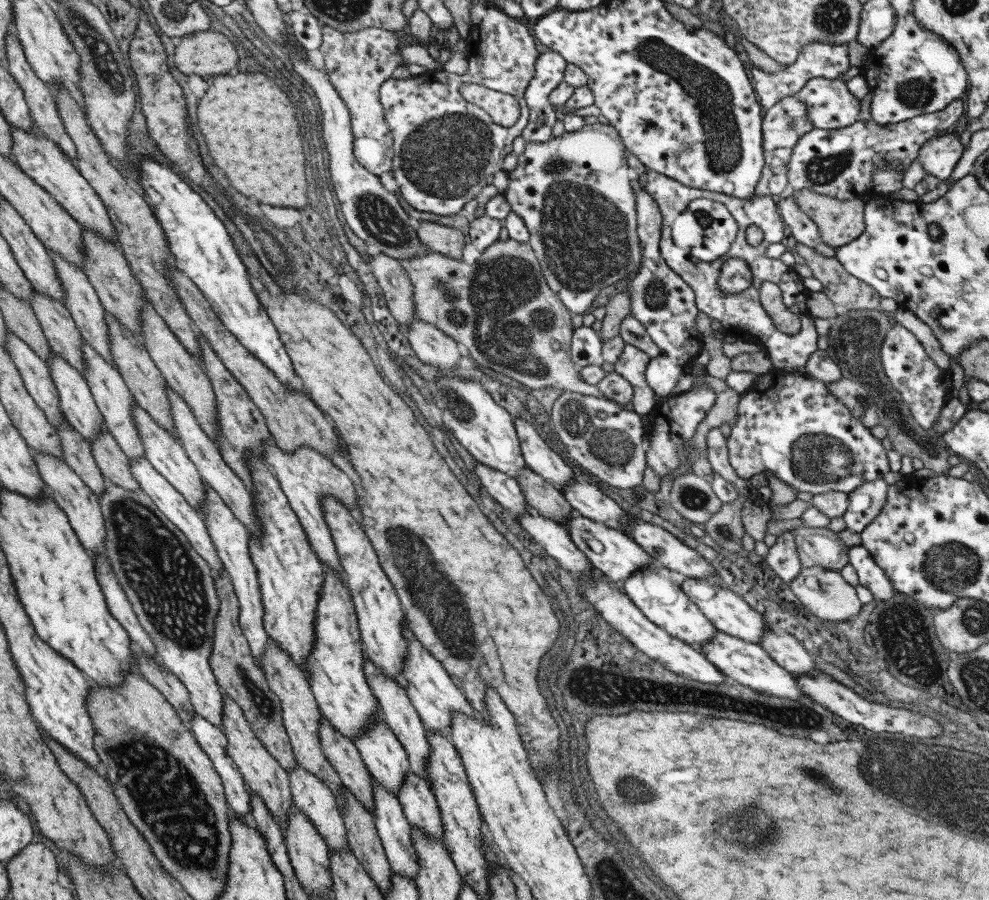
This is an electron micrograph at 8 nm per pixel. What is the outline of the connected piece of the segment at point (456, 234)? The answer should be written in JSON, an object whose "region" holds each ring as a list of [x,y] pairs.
{"region":[[[431,221],[421,223],[417,235],[430,251],[450,258],[462,259],[462,247],[468,239],[460,230]]]}

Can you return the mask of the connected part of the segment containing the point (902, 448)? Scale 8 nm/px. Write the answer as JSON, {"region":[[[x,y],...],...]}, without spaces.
{"region":[[[878,309],[852,310],[844,316],[836,316],[836,323],[829,329],[827,337],[827,353],[838,364],[842,376],[846,379],[862,383],[867,387],[879,408],[878,424],[887,430],[887,437],[893,448],[902,456],[919,458],[924,468],[933,470],[936,475],[946,475],[950,469],[947,461],[948,446],[939,441],[939,437],[929,429],[923,429],[913,418],[908,403],[892,386],[881,363],[881,346],[886,333],[893,325],[893,317]]]}

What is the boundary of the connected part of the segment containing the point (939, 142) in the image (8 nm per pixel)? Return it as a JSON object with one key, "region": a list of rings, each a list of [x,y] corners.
{"region":[[[954,133],[935,134],[919,147],[917,158],[926,175],[946,181],[953,174],[965,146]]]}

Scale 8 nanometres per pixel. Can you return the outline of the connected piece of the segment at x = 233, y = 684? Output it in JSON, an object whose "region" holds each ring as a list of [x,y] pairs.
{"region":[[[224,571],[218,576],[213,576],[213,580],[219,598],[219,609],[215,618],[214,644],[210,656],[211,669],[218,686],[238,703],[254,734],[289,774],[296,766],[296,760],[288,733],[283,725],[280,699],[270,690],[265,674],[252,658],[251,648],[239,625],[239,604],[230,576]]]}

